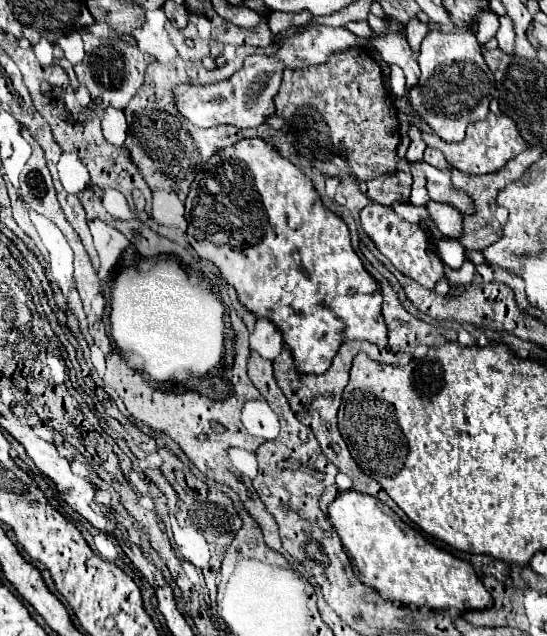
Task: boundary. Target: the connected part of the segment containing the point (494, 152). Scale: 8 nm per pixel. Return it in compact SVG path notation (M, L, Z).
M488 114L484 120L472 122L466 128L466 138L459 143L445 143L436 134L422 132L423 140L431 147L442 152L446 160L456 166L458 170L472 172L472 174L484 174L484 172L496 172L508 162L512 156L518 156L522 150L528 148L526 140L520 136L514 120L506 114Z

